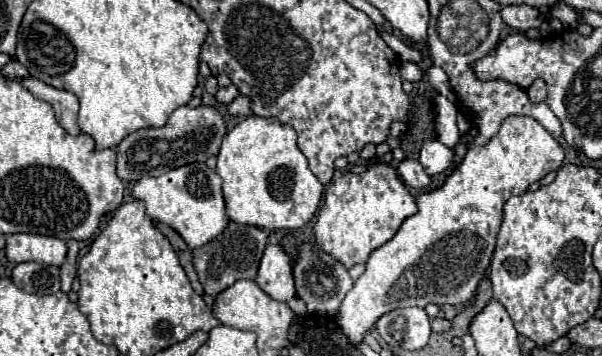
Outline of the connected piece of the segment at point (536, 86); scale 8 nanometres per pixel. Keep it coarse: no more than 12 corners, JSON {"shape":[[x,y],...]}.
{"shape":[[536,79],[528,87],[532,103],[546,99],[546,83]]}

